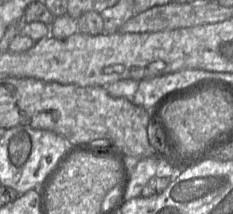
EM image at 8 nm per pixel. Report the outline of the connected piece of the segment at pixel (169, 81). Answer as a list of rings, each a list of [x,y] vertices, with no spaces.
[[[184,69],[144,79],[139,81],[139,87],[132,102],[146,109],[150,114],[159,99],[166,93],[209,79],[214,79],[214,72],[201,69]]]

